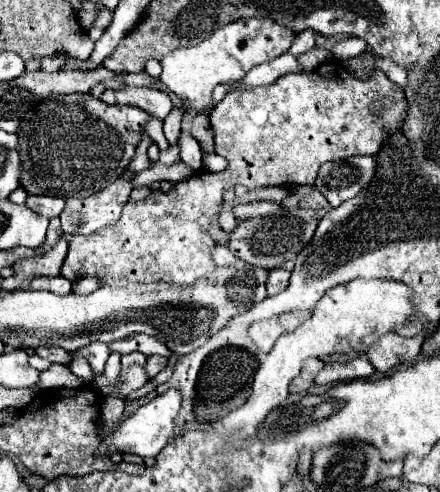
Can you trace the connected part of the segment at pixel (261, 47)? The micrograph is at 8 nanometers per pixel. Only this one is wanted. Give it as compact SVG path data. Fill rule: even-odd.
M248 18L238 20L234 24L226 24L224 28L216 30L210 38L200 42L192 48L178 48L172 54L164 56L162 60L162 74L160 82L164 84L166 92L174 96L184 112L196 112L202 114L204 110L214 108L212 92L218 84L236 84L240 78L248 74L258 64L264 64L284 52L290 50L292 40L296 36L288 32L288 28L278 26L270 18ZM184 100L190 104L190 108L184 106Z

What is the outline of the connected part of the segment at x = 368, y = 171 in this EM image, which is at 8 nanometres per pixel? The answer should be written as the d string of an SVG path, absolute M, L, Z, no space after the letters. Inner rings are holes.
M352 156L344 160L332 160L320 166L314 188L336 208L342 202L354 198L374 176L374 156Z

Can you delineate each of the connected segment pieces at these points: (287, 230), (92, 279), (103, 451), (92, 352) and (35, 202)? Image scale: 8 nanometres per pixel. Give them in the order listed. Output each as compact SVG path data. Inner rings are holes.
M284 208L282 212L272 214L272 216L260 216L260 218L250 218L250 220L240 222L230 234L228 248L234 252L234 256L258 268L274 270L274 268L280 268L284 262L294 260L294 256L300 254L300 250L312 240L316 232L316 224L318 224L318 216L310 208L308 210L306 208Z
M84 276L84 278L78 278L78 280L72 282L72 290L76 294L90 294L100 286L102 286L102 280L96 278L96 276Z
M170 390L162 396L156 396L152 402L140 406L132 416L128 416L118 430L114 430L112 434L104 436L96 456L112 456L112 454L138 454L138 456L158 456L158 452L170 442L170 438L174 436L174 418L180 410L180 392Z
M90 344L86 348L80 348L76 352L72 352L72 356L84 356L88 362L90 362L90 368L94 372L94 376L100 376L104 372L104 366L106 366L106 360L110 356L110 350L108 350L108 344Z
M28 196L26 206L44 218L56 218L64 210L64 200L56 196Z

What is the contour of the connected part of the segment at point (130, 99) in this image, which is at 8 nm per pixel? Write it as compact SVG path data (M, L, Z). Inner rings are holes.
M124 86L122 90L116 90L118 104L132 104L138 106L160 120L164 120L172 110L172 100L166 92L154 90L154 88L142 88L142 86Z

